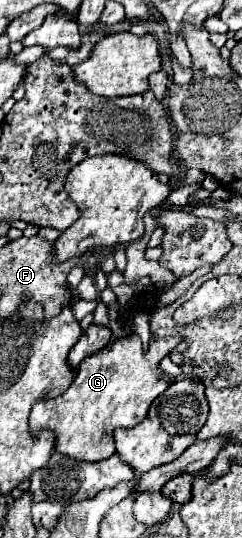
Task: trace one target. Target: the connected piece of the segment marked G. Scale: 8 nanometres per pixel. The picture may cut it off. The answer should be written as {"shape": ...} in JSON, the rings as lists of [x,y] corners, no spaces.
{"shape":[[[137,334],[119,338],[117,342],[113,342],[113,346],[99,350],[97,354],[85,358],[85,362],[81,362],[81,366],[77,368],[75,380],[71,382],[71,386],[57,398],[47,398],[41,400],[33,406],[31,416],[29,416],[29,428],[31,434],[37,436],[41,434],[41,430],[51,430],[55,434],[55,452],[73,458],[73,460],[81,460],[81,462],[99,462],[105,460],[109,456],[115,454],[115,444],[113,444],[113,430],[115,428],[131,428],[137,426],[145,416],[147,410],[151,406],[151,402],[173,382],[171,376],[165,376],[159,370],[159,362],[173,352],[173,348],[181,342],[181,336],[171,336],[171,338],[151,338],[149,350],[143,352],[141,350],[141,340]]]}

